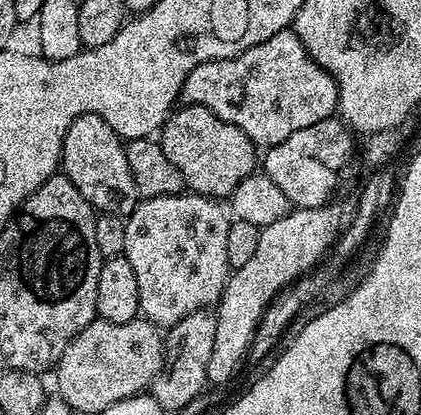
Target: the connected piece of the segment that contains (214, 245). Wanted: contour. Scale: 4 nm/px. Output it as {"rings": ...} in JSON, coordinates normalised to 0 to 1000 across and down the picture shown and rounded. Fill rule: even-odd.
{"rings":[[[437,463],[432,467],[413,467],[411,472],[373,472],[371,477],[342,477],[333,482],[314,516],[302,518],[297,533],[297,598],[290,619],[306,627],[306,636],[316,646],[316,655],[325,663],[325,704],[330,706],[330,752],[347,773],[363,778],[373,790],[401,790],[411,781],[420,781],[430,771],[439,771],[439,761],[449,761],[470,747],[487,747],[508,740],[520,720],[530,716],[530,699],[539,689],[544,667],[544,614],[534,610],[534,588],[544,581],[544,516],[537,504],[530,506],[518,484],[506,477],[492,477],[485,467],[458,467]]]}

